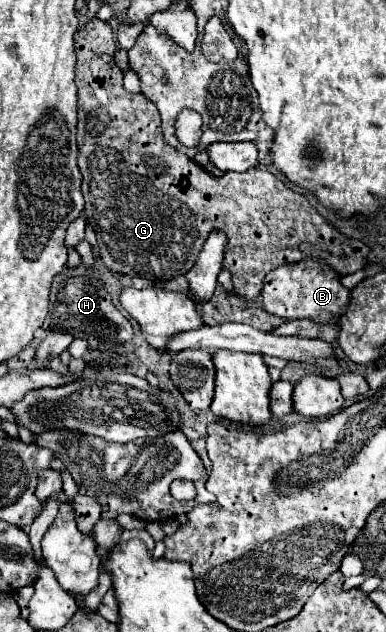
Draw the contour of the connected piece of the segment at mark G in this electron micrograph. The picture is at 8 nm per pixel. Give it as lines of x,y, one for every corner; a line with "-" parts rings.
94,19
86,23
84,29
76,31
74,35
74,47
76,47
76,55
78,55
78,61
76,61
76,87
78,87
78,147
80,147
80,153
78,153
78,167
82,171
82,195
84,195
84,201
86,201
86,217
88,221
92,223
94,231
96,231
96,239
98,239
98,249
100,249
100,257
104,261
104,265
120,275
140,275
140,277
146,277
150,281
156,281
156,283
162,283
162,281
170,281
174,279
176,275
184,275
186,271
192,269
208,233
212,229
220,229
226,233
228,237
228,249
226,249
226,259
224,259
224,267
228,267
232,271
232,277
234,277
234,293
244,299
244,301
258,301
258,295
262,293
262,285
264,285
264,277
276,269
278,265
284,265
284,263
296,263
300,259
308,259
308,257
322,257
328,265
332,265
332,269
336,269
338,273
342,275
350,275
350,273
356,273
360,271
364,265
366,265
366,257
370,253
370,247
358,239
350,239
346,237
344,233
340,233
334,225
330,225
312,205
310,201
306,199
306,195
302,193
296,193
292,189
288,189
276,175
272,175
270,171
264,171
264,169
258,169
258,167
252,167
244,173
234,173
234,171
228,171
224,173
222,177
214,177
210,175
204,167
200,167
198,163
194,163
190,157
178,153
174,147
166,145
164,139
162,139
162,129
160,129
160,121
158,121
158,107
152,103
152,101
146,101
146,97
142,97
142,93
128,93
122,85
122,71
118,69
118,65
114,63
114,53
116,53
116,41
114,41
114,33
112,33
112,27
110,23
106,21
100,21
100,19

